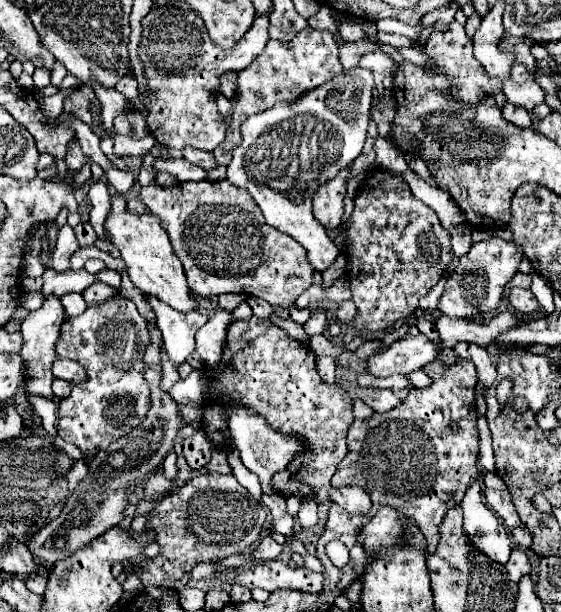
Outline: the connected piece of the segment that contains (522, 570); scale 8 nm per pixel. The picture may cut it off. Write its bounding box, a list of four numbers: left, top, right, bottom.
[505,546,531,582]

